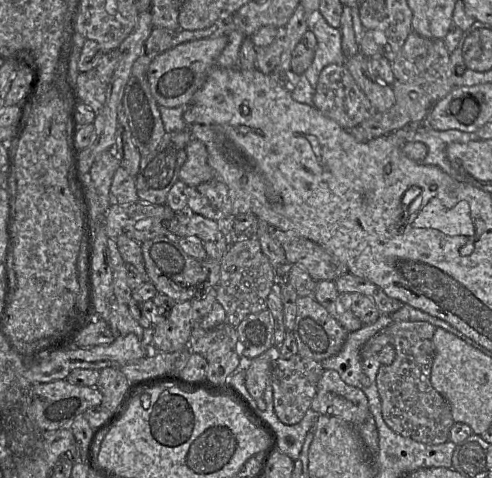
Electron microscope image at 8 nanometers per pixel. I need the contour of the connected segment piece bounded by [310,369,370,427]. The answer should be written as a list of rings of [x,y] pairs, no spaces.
[[[324,369],[310,408],[320,415],[339,417],[354,427],[370,415],[365,394],[347,385],[335,370],[330,369]]]

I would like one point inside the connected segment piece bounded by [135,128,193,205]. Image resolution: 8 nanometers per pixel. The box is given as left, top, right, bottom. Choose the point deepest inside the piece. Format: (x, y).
(158, 171)

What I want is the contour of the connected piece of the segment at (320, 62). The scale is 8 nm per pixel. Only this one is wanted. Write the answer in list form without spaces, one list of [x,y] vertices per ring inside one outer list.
[[[319,10],[308,19],[310,29],[317,39],[313,61],[303,73],[313,88],[316,88],[321,71],[330,64],[344,65],[346,57],[342,52],[342,36],[339,28],[330,26]]]

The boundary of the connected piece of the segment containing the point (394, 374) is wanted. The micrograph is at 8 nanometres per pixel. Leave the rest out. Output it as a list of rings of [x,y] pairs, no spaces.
[[[393,321],[382,332],[390,336],[396,355],[392,364],[379,367],[376,377],[386,425],[402,436],[433,445],[448,441],[454,424],[448,401],[433,388],[430,381],[435,329],[425,321]]]

